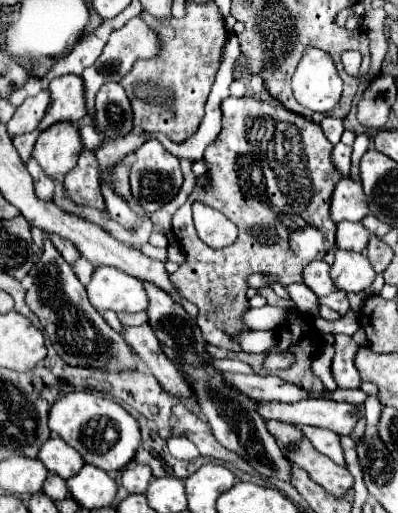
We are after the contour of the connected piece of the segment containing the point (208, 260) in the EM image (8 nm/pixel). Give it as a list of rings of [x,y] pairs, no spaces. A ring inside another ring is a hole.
[[[226,97],[220,103],[220,109],[222,109],[222,131],[216,137],[216,141],[208,145],[204,151],[210,183],[206,187],[196,185],[188,195],[188,201],[172,217],[174,235],[182,251],[186,253],[188,263],[170,275],[170,283],[184,299],[192,301],[198,307],[200,311],[198,327],[208,343],[228,351],[240,351],[234,337],[248,329],[242,323],[242,313],[248,309],[246,277],[252,273],[268,272],[277,275],[285,287],[293,283],[303,283],[304,265],[316,259],[316,255],[318,259],[322,259],[336,245],[334,243],[336,223],[332,223],[328,217],[328,205],[332,189],[340,181],[340,175],[336,173],[330,159],[332,143],[324,137],[318,123],[308,121],[284,107],[272,107],[254,97],[240,99]],[[194,201],[202,201],[222,211],[238,227],[238,239],[230,247],[212,249],[198,237],[192,218]]]

